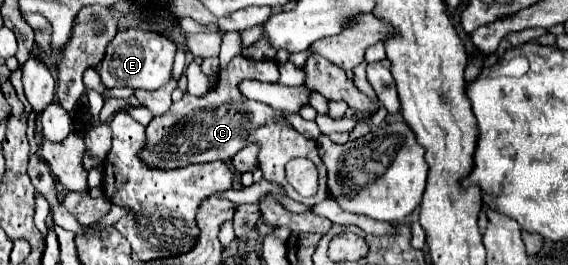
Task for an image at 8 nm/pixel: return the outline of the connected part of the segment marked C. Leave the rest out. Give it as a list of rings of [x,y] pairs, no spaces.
[[[237,54],[229,62],[229,66],[219,74],[215,90],[209,90],[201,98],[193,98],[191,94],[185,94],[179,102],[175,102],[171,106],[169,112],[165,112],[163,116],[157,116],[149,122],[145,146],[139,150],[141,162],[151,168],[159,168],[159,170],[175,170],[175,168],[183,168],[187,164],[197,164],[197,162],[229,160],[251,140],[251,142],[259,144],[261,170],[267,180],[273,180],[279,184],[289,184],[285,178],[285,164],[297,156],[305,156],[319,170],[319,190],[311,198],[295,196],[295,200],[303,202],[307,206],[313,206],[313,204],[329,198],[325,164],[321,162],[321,158],[317,154],[317,142],[307,140],[291,124],[267,124],[269,120],[275,120],[281,114],[267,104],[253,102],[253,100],[239,96],[237,84],[245,78],[277,82],[277,78],[279,78],[277,62],[275,60],[251,60],[251,58],[245,58],[243,54]]]

